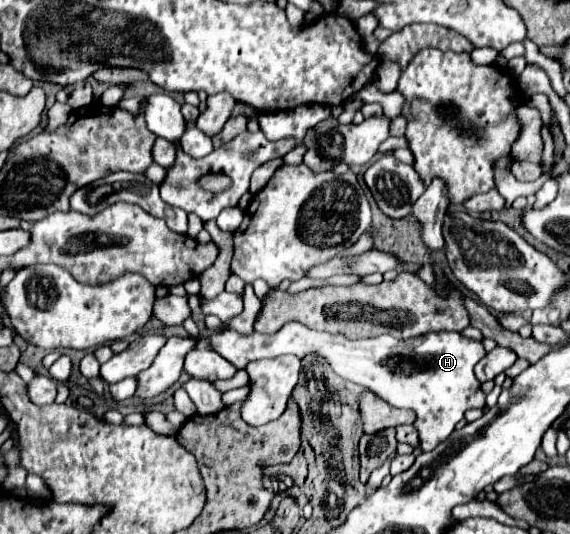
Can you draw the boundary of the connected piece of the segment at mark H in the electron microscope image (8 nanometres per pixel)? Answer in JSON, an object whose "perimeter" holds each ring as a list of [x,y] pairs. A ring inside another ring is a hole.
{"perimeter":[[[289,322],[271,336],[259,332],[243,336],[223,328],[207,336],[207,340],[211,348],[237,368],[245,368],[247,362],[253,360],[281,354],[295,354],[297,358],[313,354],[327,360],[337,376],[373,390],[393,406],[411,408],[417,414],[413,426],[419,430],[419,448],[423,452],[445,442],[469,408],[485,408],[485,392],[473,372],[473,366],[485,356],[485,348],[481,342],[465,338],[461,332],[427,332],[407,340],[397,340],[387,334],[367,340],[347,340],[341,334],[317,332],[299,322]],[[393,366],[397,366],[397,370]]]}

